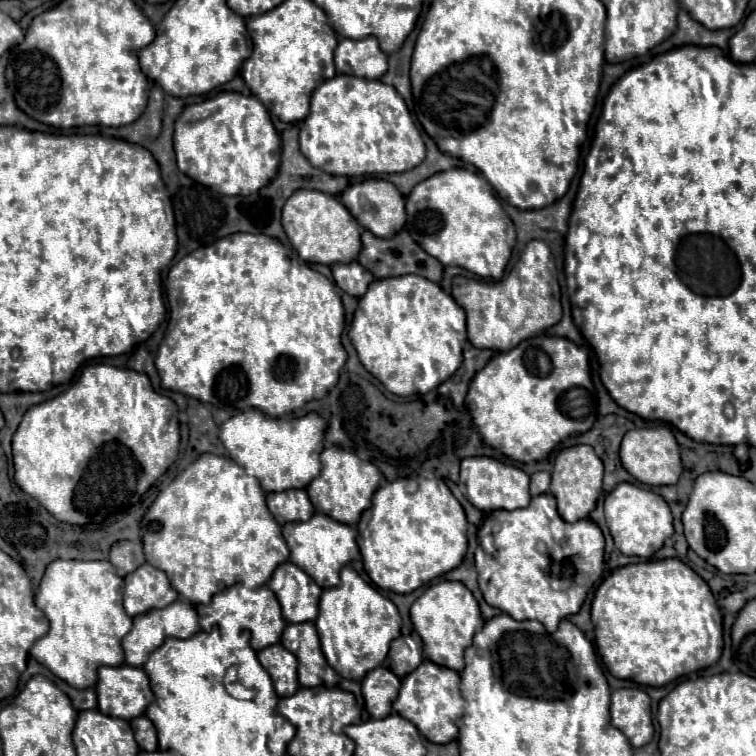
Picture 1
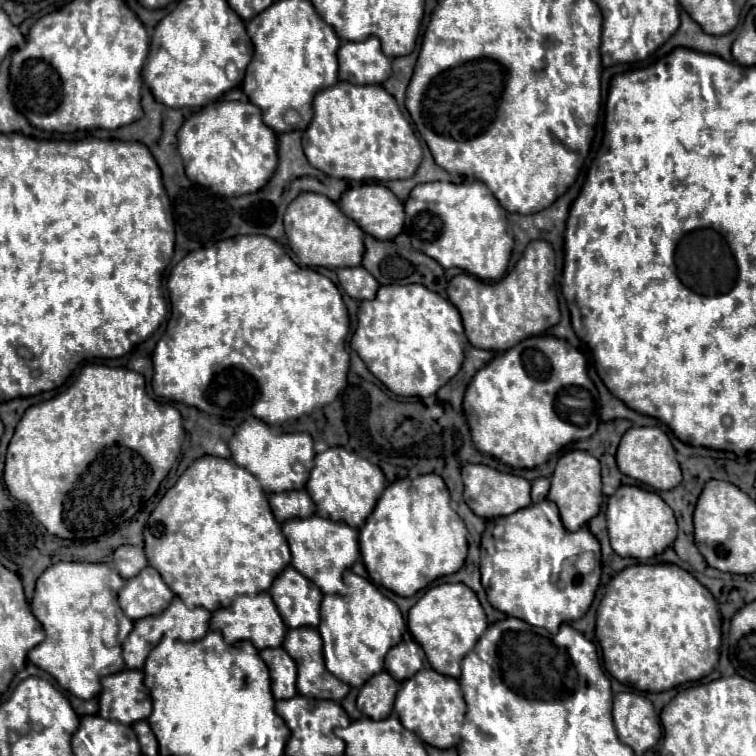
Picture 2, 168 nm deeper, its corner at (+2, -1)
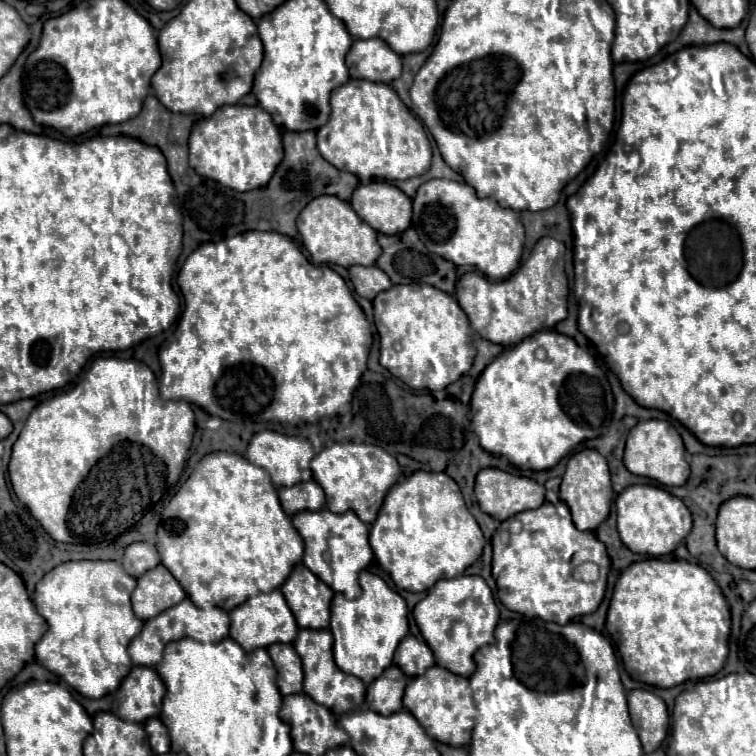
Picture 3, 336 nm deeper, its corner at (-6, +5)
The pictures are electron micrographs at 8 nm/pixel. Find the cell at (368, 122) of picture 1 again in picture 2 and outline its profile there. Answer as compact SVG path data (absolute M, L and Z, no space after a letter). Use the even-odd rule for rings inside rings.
M339 81L315 95L313 111L313 121L303 133L303 151L309 163L325 175L349 181L393 181L409 179L417 171L421 163L421 143L415 137L411 123L399 111L393 95L389 95L381 85L353 85Z

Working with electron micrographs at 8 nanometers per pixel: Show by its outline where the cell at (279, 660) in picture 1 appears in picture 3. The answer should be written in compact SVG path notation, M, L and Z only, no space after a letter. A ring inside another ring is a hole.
M273 643L267 647L275 667L277 667L277 685L281 695L293 695L303 691L303 667L297 651L291 643Z

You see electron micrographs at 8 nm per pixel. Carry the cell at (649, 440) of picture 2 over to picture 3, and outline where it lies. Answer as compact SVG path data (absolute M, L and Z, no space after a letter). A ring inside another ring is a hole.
M649 419L649 421L639 421L627 437L625 443L625 467L635 473L643 475L649 479L659 481L661 485L683 485L689 477L689 463L685 461L685 447L683 439L677 433L677 429L661 419Z

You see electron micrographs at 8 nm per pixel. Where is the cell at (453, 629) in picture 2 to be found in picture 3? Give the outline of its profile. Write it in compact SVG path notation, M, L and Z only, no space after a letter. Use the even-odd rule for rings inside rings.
M459 575L453 579L441 579L435 583L423 601L413 609L413 617L419 625L424 641L433 649L439 667L469 677L475 671L473 653L487 643L493 643L493 631L499 621L499 609L493 601L489 585L477 575Z

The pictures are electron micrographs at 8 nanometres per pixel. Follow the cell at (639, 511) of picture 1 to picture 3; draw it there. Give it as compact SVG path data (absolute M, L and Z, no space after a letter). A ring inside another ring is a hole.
M629 485L623 493L617 495L615 501L617 509L617 529L621 529L621 541L633 551L641 555L669 555L675 547L689 535L691 531L691 513L681 499L675 495L655 487L655 485Z

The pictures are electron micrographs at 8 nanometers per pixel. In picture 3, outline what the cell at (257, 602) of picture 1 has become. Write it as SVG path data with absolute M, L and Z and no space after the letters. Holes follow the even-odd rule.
M279 589L249 597L243 605L235 607L229 615L231 615L229 637L235 639L245 651L253 651L257 647L269 647L271 643L293 643L299 631L295 617L291 615L291 609L287 607L283 593Z

